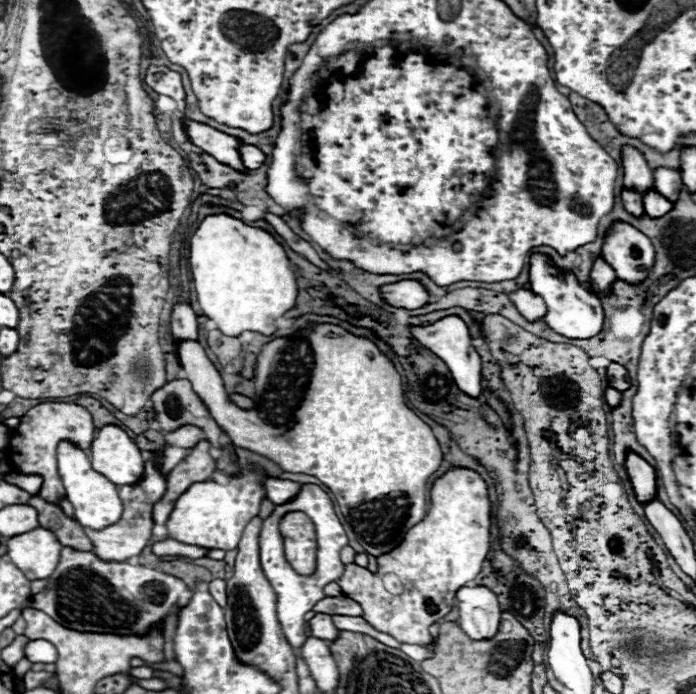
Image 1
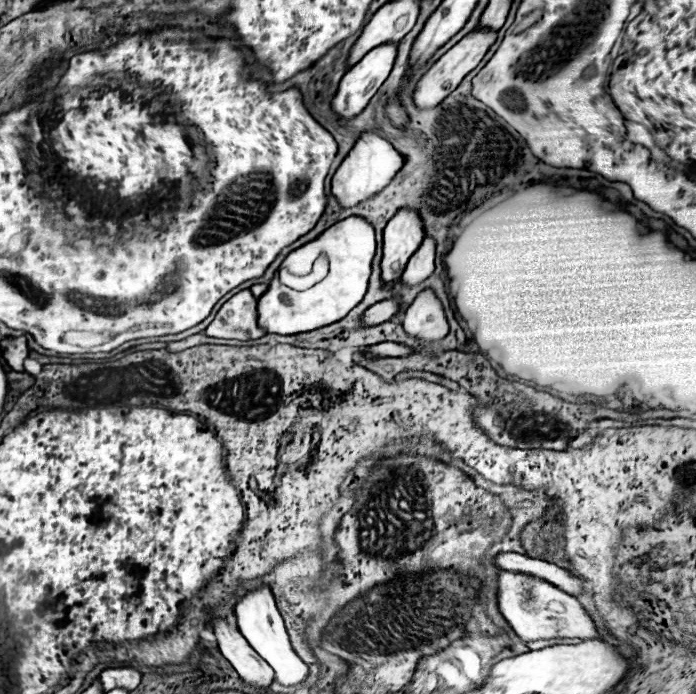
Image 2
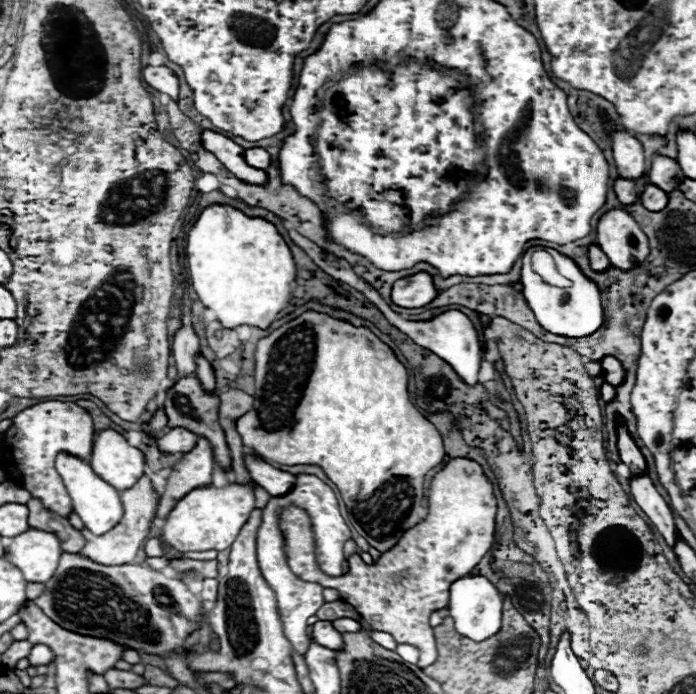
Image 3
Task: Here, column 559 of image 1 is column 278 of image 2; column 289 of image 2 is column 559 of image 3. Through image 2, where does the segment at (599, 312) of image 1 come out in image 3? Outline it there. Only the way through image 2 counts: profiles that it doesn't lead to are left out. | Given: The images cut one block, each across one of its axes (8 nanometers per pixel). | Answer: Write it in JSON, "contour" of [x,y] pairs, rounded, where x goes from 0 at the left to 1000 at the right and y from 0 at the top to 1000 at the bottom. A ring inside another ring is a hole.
{"contour":[[[759,360],[750,369],[750,401],[747,401],[750,424],[753,424],[753,432],[756,432],[759,444],[767,450],[773,467],[793,481],[816,484],[816,487],[839,487],[845,481],[853,481],[868,464],[868,444],[865,444],[859,412],[833,392],[833,386],[828,383],[825,375],[819,375],[813,369],[805,369],[799,363],[793,369],[799,375],[802,389],[816,403],[822,403],[822,412],[819,415],[802,415],[802,412],[782,409],[779,401],[764,389],[764,360]]]}

